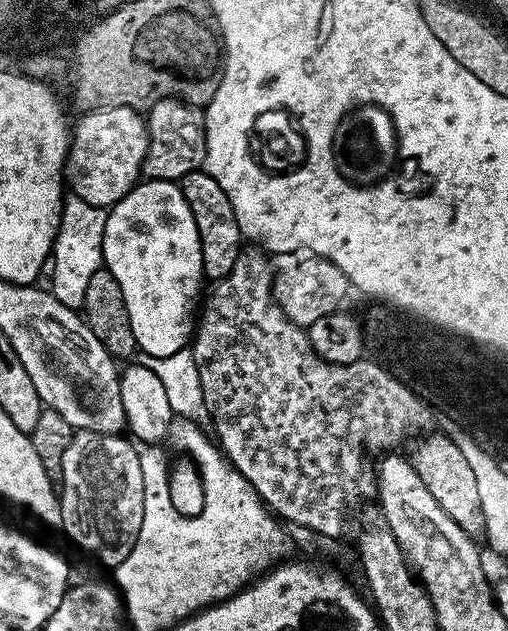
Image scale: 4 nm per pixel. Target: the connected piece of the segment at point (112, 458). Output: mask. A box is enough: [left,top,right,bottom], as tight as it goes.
[59,430,145,569]

